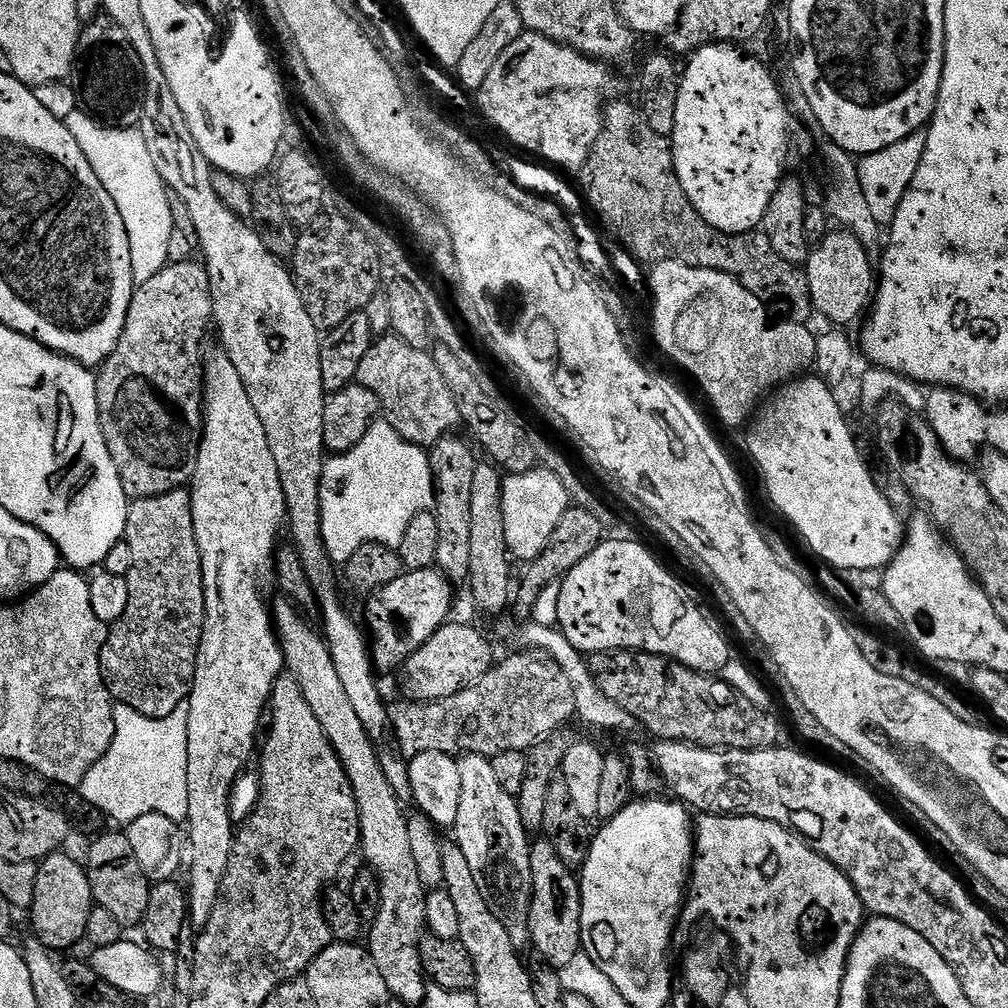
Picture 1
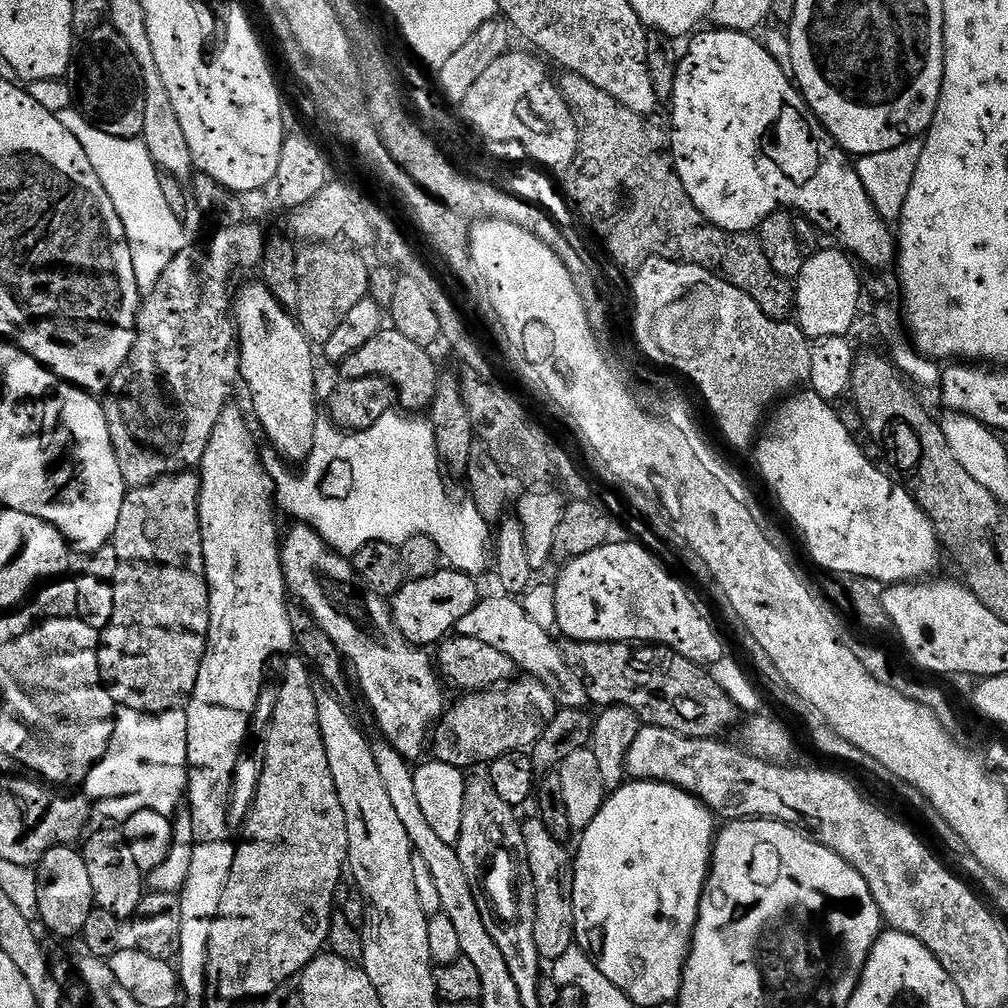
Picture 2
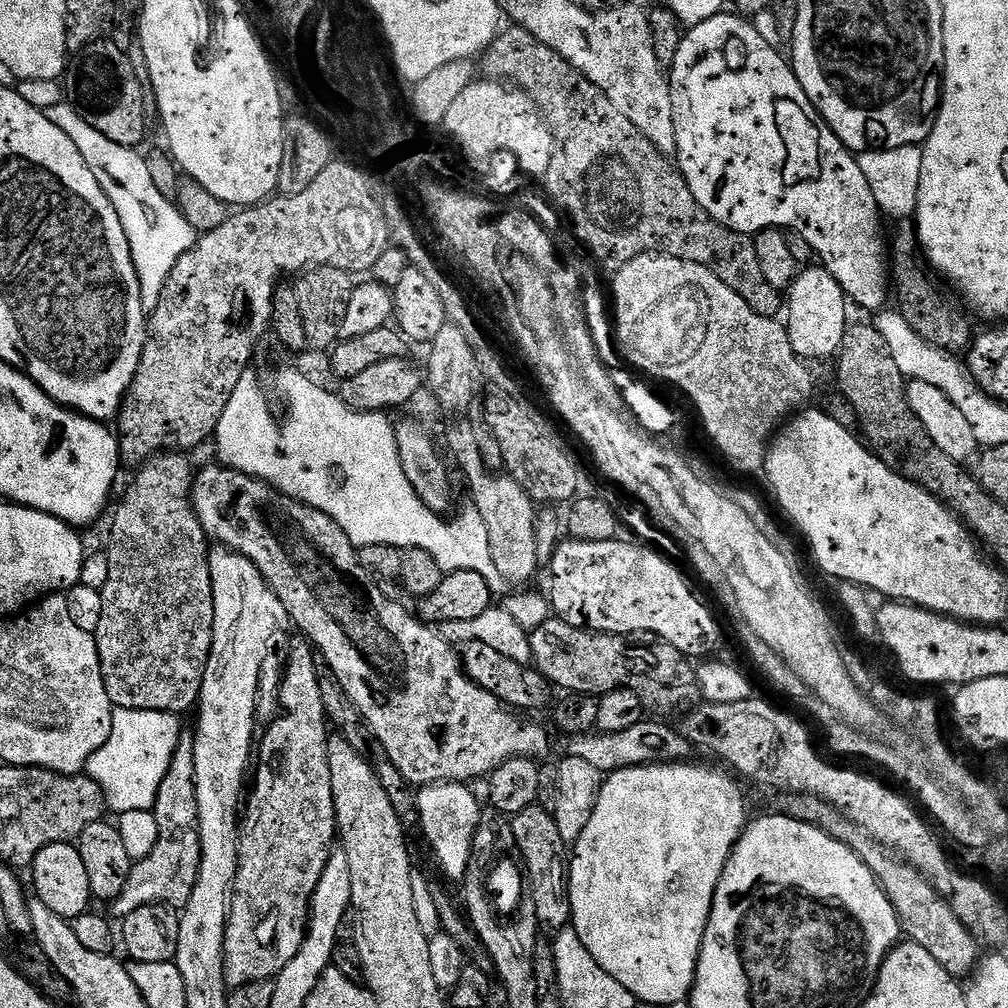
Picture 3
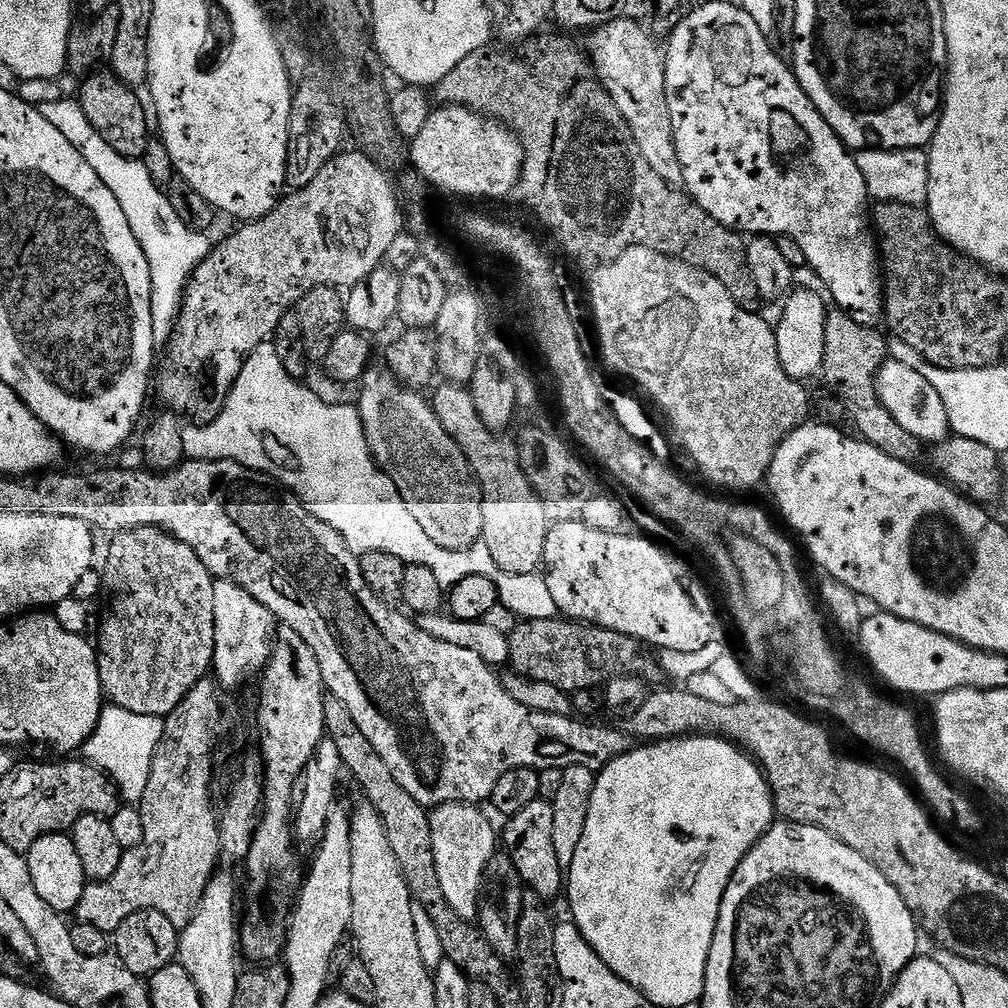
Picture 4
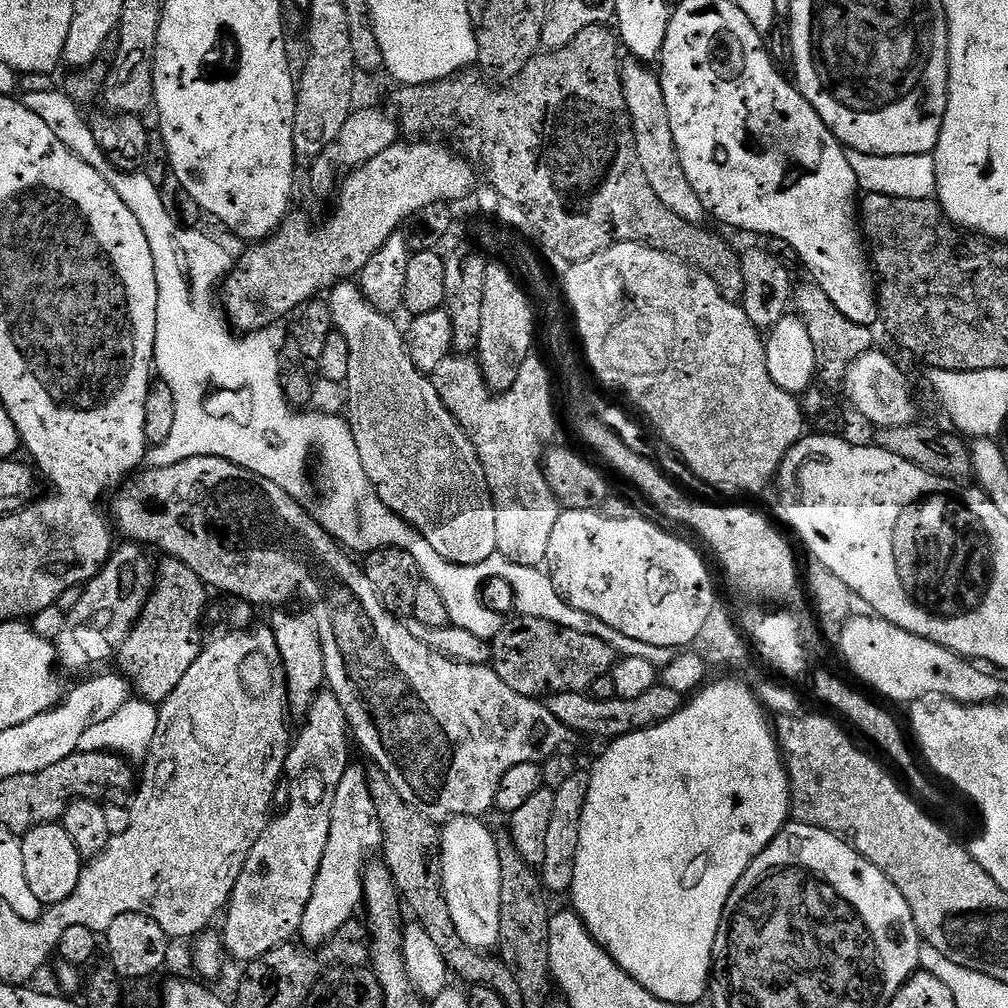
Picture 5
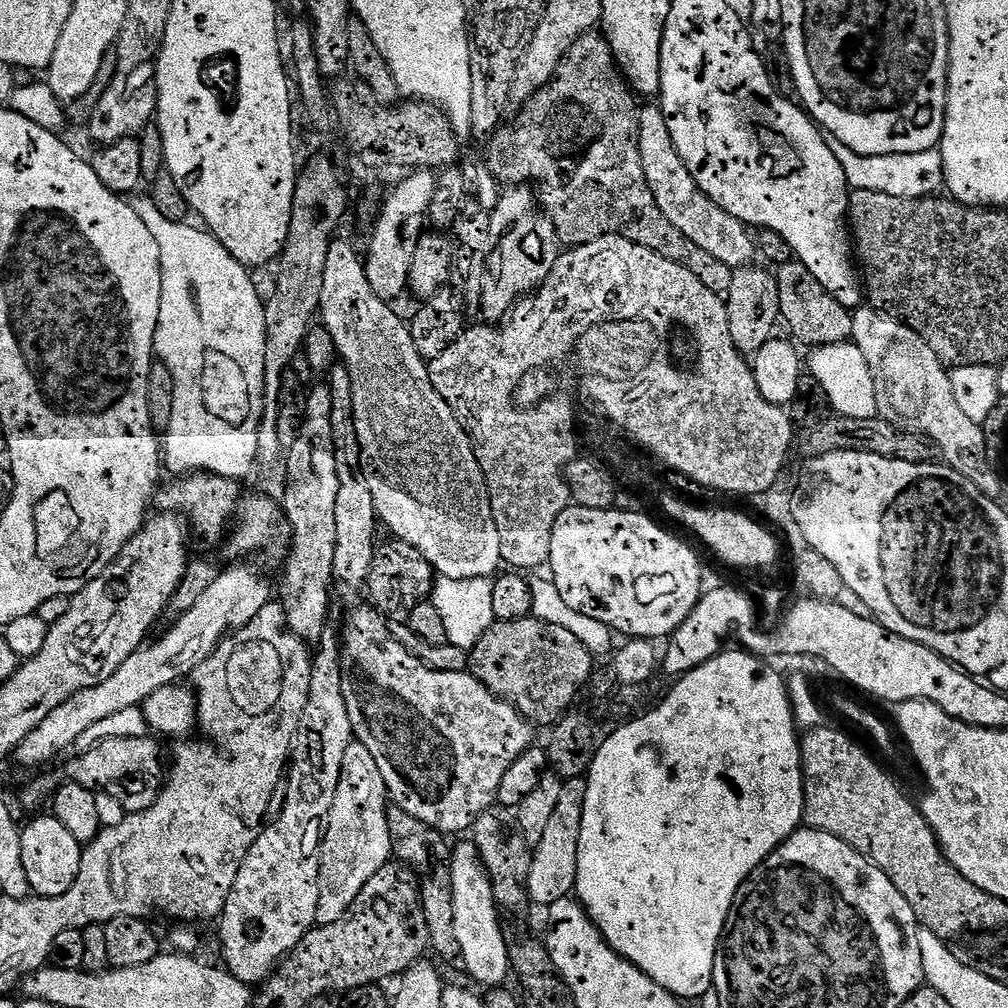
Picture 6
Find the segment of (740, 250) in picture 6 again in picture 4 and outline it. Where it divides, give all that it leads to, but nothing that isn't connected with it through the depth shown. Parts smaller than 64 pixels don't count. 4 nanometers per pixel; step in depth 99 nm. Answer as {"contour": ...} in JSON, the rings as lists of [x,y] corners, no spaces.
{"contour":[[[621,18],[602,24],[591,33],[587,55],[592,61],[595,79],[610,94],[614,106],[626,118],[642,158],[650,162],[650,170],[662,178],[662,182],[673,186],[684,183],[682,162],[678,162],[674,126],[670,122],[670,106],[666,98],[666,74],[664,73],[665,53],[656,43],[657,37],[636,20]]]}

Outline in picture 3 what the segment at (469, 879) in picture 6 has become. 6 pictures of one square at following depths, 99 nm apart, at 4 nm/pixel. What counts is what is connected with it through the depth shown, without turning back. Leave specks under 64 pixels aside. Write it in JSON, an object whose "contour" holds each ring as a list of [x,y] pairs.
{"contour":[[[445,782],[425,784],[415,793],[416,809],[420,815],[419,831],[424,831],[424,836],[445,874],[456,882],[463,881],[468,873],[474,838],[482,821],[480,804],[468,788],[471,787],[464,782]]]}

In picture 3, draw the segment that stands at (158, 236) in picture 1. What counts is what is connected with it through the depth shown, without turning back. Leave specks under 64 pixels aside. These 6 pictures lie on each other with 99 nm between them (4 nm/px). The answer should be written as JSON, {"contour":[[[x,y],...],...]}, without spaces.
{"contour":[[[65,102],[58,106],[50,106],[44,112],[74,146],[78,146],[78,154],[86,158],[86,166],[94,170],[94,178],[98,178],[98,186],[110,198],[118,218],[122,222],[122,230],[126,230],[126,238],[130,242],[130,254],[134,258],[134,266],[138,274],[138,286],[142,294],[142,310],[150,314],[158,306],[162,298],[162,290],[182,254],[186,254],[196,244],[198,233],[192,229],[190,222],[181,214],[175,203],[162,196],[154,186],[147,170],[145,157],[137,149],[118,146],[118,142],[110,142],[106,134],[98,134],[77,108]]]}

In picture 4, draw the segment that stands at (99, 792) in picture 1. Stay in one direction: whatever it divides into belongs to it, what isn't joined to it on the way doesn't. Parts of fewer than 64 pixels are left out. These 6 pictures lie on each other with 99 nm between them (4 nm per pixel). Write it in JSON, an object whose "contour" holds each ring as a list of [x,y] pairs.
{"contour":[[[115,706],[105,707],[94,734],[82,749],[87,763],[96,765],[115,782],[121,797],[129,805],[139,805],[146,794],[146,782],[150,782],[150,770],[154,766],[154,754],[164,733],[164,720],[159,716],[143,716]]]}

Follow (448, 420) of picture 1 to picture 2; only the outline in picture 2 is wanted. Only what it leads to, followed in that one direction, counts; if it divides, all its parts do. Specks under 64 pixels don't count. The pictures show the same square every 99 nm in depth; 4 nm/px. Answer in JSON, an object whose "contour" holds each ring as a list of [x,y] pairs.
{"contour":[[[381,330],[366,342],[359,350],[354,350],[350,358],[346,358],[338,366],[339,375],[345,380],[362,378],[363,376],[381,376],[383,380],[389,380],[396,389],[396,399],[399,407],[408,414],[420,414],[431,405],[436,397],[436,383],[440,380],[441,369],[436,369],[432,356],[425,345],[418,342],[410,342],[406,334],[395,330]]]}

